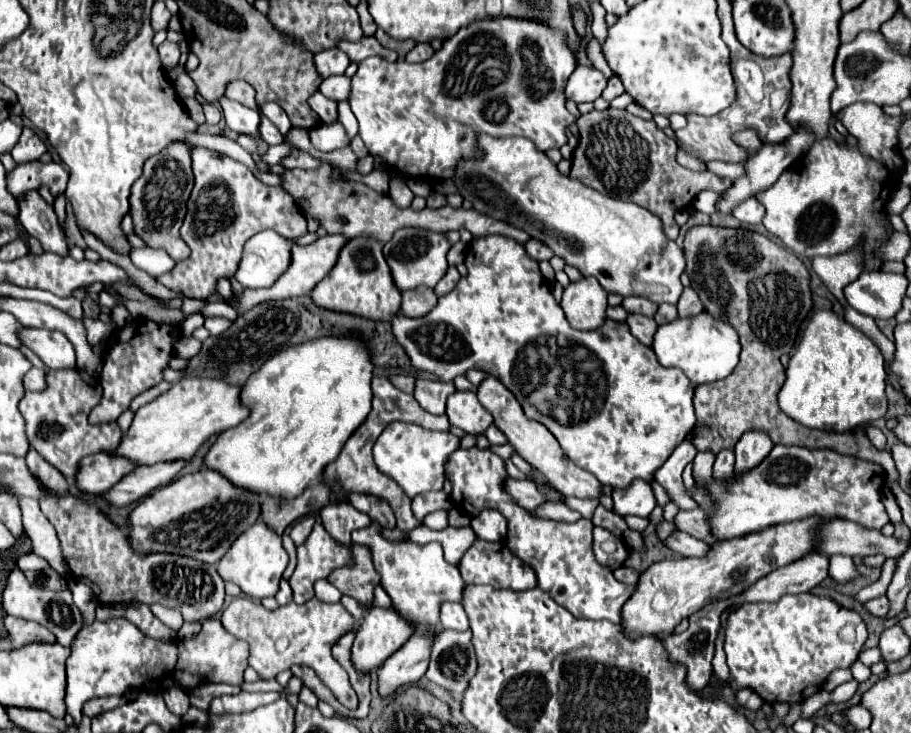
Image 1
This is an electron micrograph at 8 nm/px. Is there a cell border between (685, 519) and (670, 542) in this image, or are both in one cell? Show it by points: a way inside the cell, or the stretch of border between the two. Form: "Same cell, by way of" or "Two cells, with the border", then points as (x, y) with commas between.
Two cells, with the border (676, 530), (686, 532), (690, 536), (695, 536), (698, 540), (703, 540), (710, 546)

